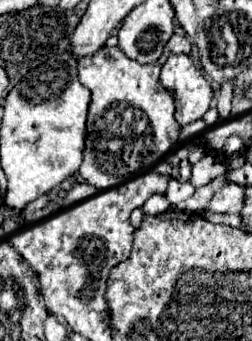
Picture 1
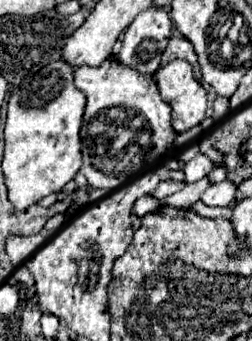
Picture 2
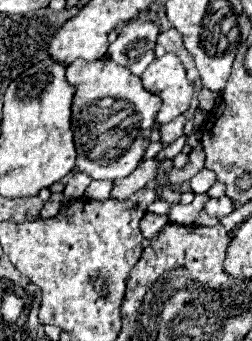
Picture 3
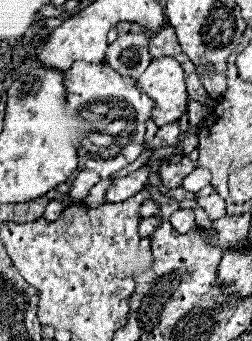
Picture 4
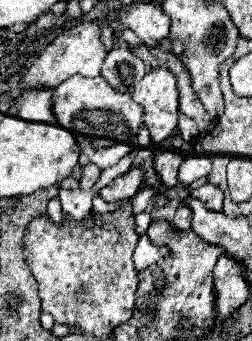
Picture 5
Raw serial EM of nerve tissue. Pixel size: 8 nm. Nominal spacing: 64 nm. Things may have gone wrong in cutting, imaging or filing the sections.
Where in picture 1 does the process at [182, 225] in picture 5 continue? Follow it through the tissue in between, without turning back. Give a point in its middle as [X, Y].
[200, 199]

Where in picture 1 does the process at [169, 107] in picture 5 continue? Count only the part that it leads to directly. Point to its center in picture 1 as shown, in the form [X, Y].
[192, 94]

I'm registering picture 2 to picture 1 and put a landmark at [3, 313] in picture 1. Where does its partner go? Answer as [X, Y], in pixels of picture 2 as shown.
[2, 312]

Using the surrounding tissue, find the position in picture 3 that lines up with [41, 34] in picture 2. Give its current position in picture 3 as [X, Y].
[36, 27]

